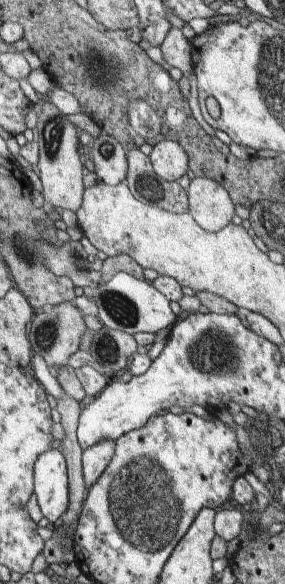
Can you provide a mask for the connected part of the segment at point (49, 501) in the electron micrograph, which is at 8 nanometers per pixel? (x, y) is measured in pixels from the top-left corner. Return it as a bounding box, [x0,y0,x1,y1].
[34,449,69,525]

